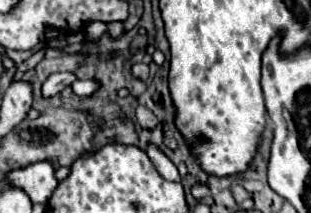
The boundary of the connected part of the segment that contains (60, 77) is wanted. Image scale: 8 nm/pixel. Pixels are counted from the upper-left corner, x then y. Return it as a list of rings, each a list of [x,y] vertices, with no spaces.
[[[53,73],[45,83],[43,83],[43,95],[53,97],[57,95],[65,85],[71,85],[75,81],[75,73]]]

